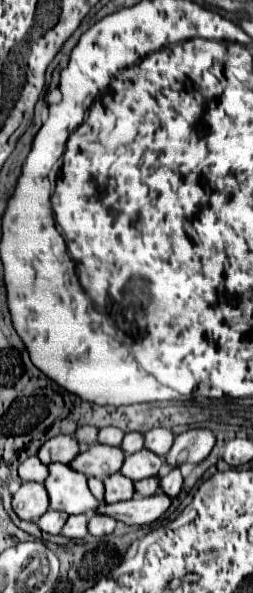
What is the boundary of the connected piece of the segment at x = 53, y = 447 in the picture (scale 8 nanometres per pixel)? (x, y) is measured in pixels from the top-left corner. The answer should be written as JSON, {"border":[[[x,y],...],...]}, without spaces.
{"border":[[[57,435],[49,439],[41,449],[39,449],[39,459],[49,465],[49,463],[71,463],[79,453],[79,441],[75,441],[73,435]]]}

